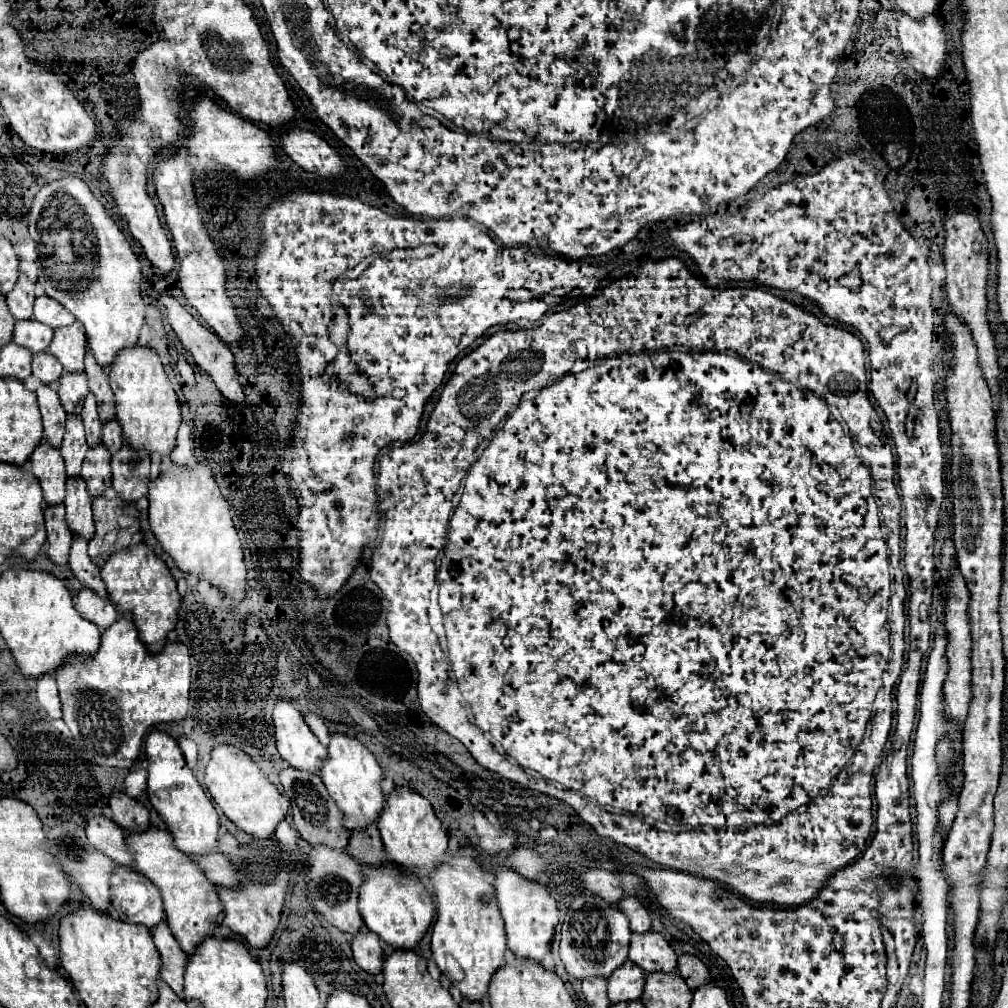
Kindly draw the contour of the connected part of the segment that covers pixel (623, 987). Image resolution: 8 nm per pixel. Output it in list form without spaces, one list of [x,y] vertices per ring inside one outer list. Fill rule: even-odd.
[[[626,962],[608,978],[608,996],[610,1002],[630,1002],[638,1000],[644,990],[646,974],[634,966],[634,962]]]

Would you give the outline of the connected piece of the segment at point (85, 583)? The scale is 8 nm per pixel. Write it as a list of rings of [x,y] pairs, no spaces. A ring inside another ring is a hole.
[[[74,538],[72,548],[70,548],[70,570],[74,572],[76,580],[80,580],[82,588],[90,588],[102,598],[108,592],[106,592],[106,586],[104,586],[104,582],[100,578],[100,570],[98,570],[98,566],[92,564],[86,548],[88,548],[86,540]]]

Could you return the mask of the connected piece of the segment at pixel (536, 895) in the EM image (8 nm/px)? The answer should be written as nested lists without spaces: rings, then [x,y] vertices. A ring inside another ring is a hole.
[[[496,868],[494,870],[494,888],[498,906],[502,912],[502,918],[506,922],[506,936],[508,936],[508,948],[514,952],[520,960],[534,960],[540,962],[550,952],[550,942],[558,924],[558,908],[556,900],[548,894],[544,886],[538,882],[528,882],[522,876],[518,876],[510,868]]]

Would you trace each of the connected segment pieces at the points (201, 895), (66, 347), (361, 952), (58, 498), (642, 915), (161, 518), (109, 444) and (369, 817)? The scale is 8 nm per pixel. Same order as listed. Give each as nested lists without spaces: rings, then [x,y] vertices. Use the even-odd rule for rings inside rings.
[[[150,828],[142,834],[130,834],[126,838],[126,844],[134,856],[134,870],[142,876],[146,876],[154,886],[158,886],[164,910],[166,910],[166,922],[172,930],[172,936],[178,940],[180,948],[190,956],[194,950],[210,936],[214,936],[214,930],[218,926],[216,918],[222,912],[222,904],[218,898],[218,890],[214,884],[206,880],[202,870],[198,870],[198,864],[178,852],[172,842],[170,832],[160,832],[156,828]]]
[[[74,322],[72,326],[54,332],[50,354],[54,354],[54,358],[64,366],[64,372],[84,372],[86,350],[88,346],[82,322]]]
[[[360,932],[352,938],[352,952],[356,964],[368,974],[376,976],[384,966],[384,948],[374,932]]]
[[[42,442],[34,450],[28,466],[30,466],[30,472],[34,474],[34,478],[40,482],[40,488],[44,494],[44,504],[46,506],[62,504],[66,472],[64,472],[64,462],[62,462],[60,450]]]
[[[624,898],[618,904],[618,910],[622,910],[626,914],[626,918],[630,920],[630,930],[636,934],[646,934],[650,930],[650,916],[648,910],[636,900],[636,898]]]
[[[206,464],[194,468],[166,466],[156,480],[150,482],[150,528],[162,550],[176,562],[176,568],[208,580],[224,598],[238,606],[244,600],[246,564],[238,532],[234,528],[228,502],[220,496],[220,488]]]
[[[110,420],[104,424],[104,430],[102,430],[102,444],[114,454],[118,448],[122,448],[122,430],[118,426],[116,420]]]
[[[332,734],[328,746],[328,760],[324,762],[320,776],[332,800],[344,814],[344,826],[348,832],[366,830],[370,824],[374,824],[380,818],[386,802],[384,790],[380,786],[384,772],[378,766],[376,758],[368,752],[368,748],[362,746],[358,740],[348,738],[344,734]]]

